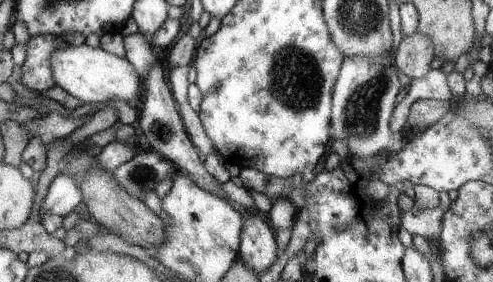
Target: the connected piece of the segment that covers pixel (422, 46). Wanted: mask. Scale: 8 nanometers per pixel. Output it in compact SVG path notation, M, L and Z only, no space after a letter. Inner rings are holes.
M417 31L414 35L403 37L393 59L400 72L416 80L430 71L430 63L435 57L431 39Z

